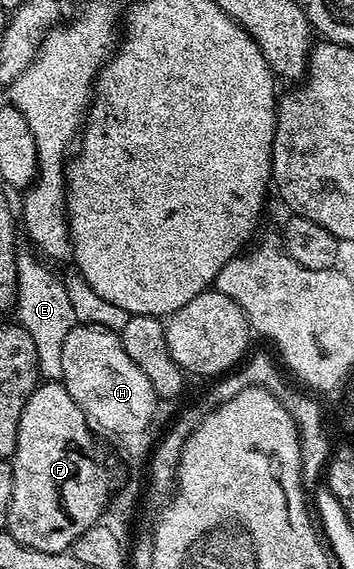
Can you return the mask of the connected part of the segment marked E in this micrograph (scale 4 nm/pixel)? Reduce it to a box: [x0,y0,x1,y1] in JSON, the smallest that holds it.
[16,250,78,381]

